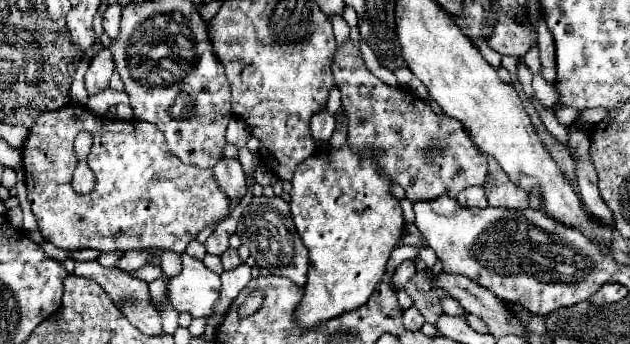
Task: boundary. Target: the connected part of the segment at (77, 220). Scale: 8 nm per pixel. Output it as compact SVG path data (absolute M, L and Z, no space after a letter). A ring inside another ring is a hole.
M67 102L53 112L41 112L29 130L23 144L23 172L27 184L27 200L37 218L37 226L45 240L61 250L95 248L101 252L127 252L127 250L161 250L183 254L187 244L211 222L223 220L229 210L229 198L219 190L213 170L183 164L165 146L161 130L143 120L109 120L93 114L79 102ZM87 130L93 136L93 146L87 164L95 176L95 188L89 194L77 194L71 186L77 154L73 140L79 132Z

